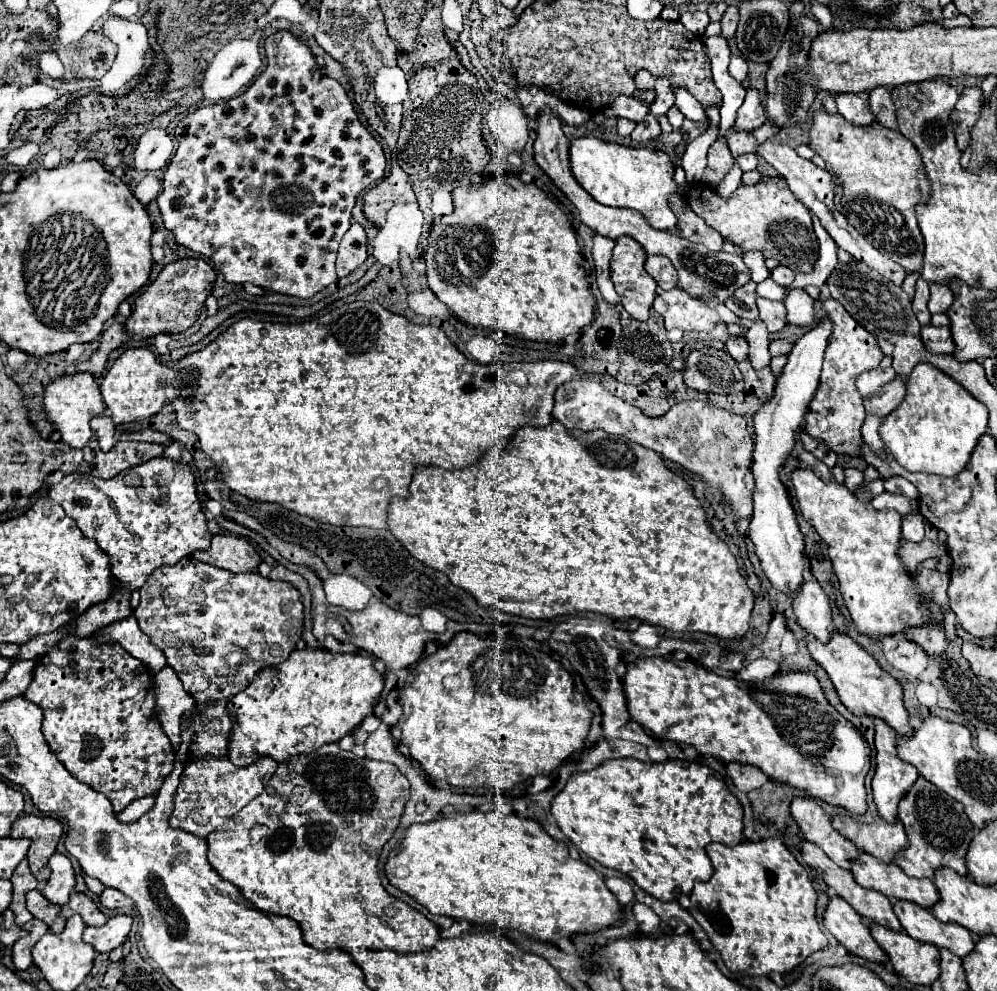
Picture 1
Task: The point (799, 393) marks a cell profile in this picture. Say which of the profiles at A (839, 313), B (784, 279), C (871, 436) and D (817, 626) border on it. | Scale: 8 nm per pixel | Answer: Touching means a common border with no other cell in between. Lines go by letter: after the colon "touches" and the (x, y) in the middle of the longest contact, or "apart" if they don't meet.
A: touches (823, 356)
B: apart
C: apart
D: touches (796, 588)

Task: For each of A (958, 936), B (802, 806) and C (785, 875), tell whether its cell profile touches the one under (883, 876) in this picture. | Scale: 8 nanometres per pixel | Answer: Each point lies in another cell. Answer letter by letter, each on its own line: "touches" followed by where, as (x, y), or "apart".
A: touches (913, 902)
B: touches (853, 859)
C: apart

